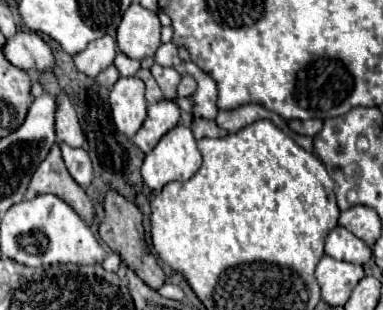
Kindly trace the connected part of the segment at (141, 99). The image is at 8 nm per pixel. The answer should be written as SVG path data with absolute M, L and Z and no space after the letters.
M119 78L109 92L111 116L119 132L133 138L147 116L145 84L137 78Z

